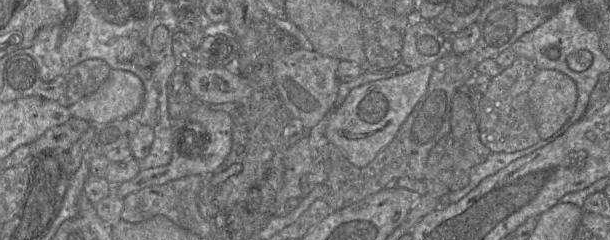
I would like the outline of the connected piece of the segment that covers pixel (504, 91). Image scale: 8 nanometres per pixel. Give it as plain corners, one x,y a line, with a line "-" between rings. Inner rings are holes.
517,56
512,65
491,79
479,103
479,132
481,141
491,152
512,153
538,143
537,126
530,110
528,91
538,69
528,58

